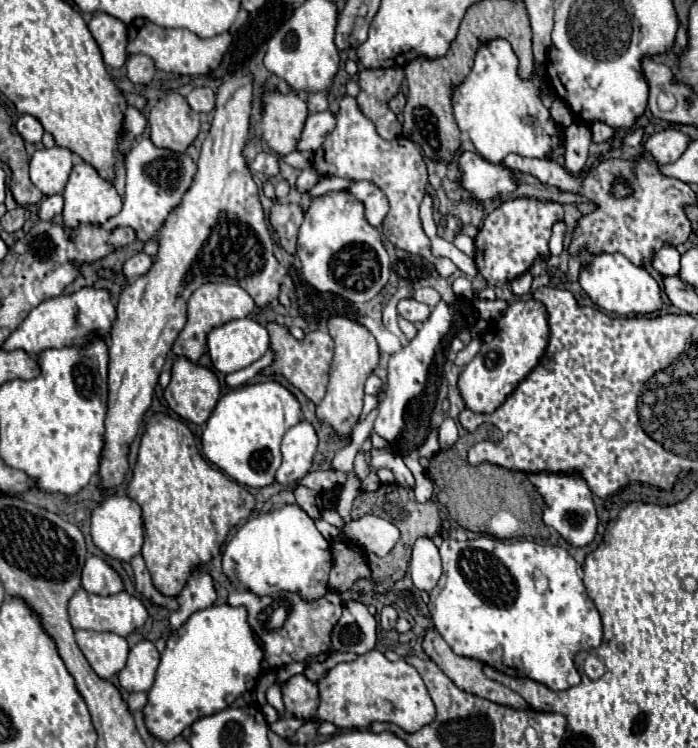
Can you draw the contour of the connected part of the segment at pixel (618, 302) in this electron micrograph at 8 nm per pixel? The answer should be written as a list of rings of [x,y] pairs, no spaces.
[[[604,253],[604,255],[594,257],[590,265],[582,267],[580,285],[598,307],[618,313],[618,315],[628,315],[628,313],[650,315],[664,307],[664,301],[662,301],[664,293],[658,281],[644,267],[632,265],[620,253]]]

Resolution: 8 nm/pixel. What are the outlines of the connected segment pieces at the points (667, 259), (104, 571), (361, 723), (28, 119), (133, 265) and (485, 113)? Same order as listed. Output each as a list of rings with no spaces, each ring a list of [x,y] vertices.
[[[662,247],[654,259],[652,259],[652,267],[664,275],[664,277],[672,277],[672,275],[678,275],[680,273],[680,253],[676,251],[676,247]]]
[[[102,557],[86,559],[82,571],[82,587],[88,593],[96,593],[96,595],[116,595],[124,591],[124,583],[120,575]]]
[[[372,649],[360,655],[356,661],[338,663],[320,681],[320,705],[316,717],[330,721],[340,729],[368,727],[372,721],[396,723],[404,731],[418,731],[424,723],[430,723],[436,715],[434,703],[420,673],[404,659],[392,663],[384,653]]]
[[[20,115],[18,123],[16,123],[16,129],[18,129],[18,133],[22,135],[22,139],[28,141],[28,143],[40,143],[40,141],[42,141],[44,127],[42,127],[42,123],[40,123],[36,117],[32,117],[32,115]]]
[[[136,253],[130,259],[124,261],[122,265],[122,275],[126,275],[126,279],[136,279],[140,275],[144,275],[148,271],[148,267],[152,265],[152,257],[146,253]]]
[[[504,39],[480,45],[470,75],[454,89],[452,105],[458,127],[470,135],[478,155],[490,163],[500,163],[508,153],[548,159],[548,151],[564,139],[564,129],[552,121],[550,111],[534,93],[534,83],[518,77],[518,59]]]

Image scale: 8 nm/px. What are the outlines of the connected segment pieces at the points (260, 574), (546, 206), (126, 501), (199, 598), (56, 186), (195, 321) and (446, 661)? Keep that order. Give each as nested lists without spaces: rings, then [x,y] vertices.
[[[286,505],[256,519],[248,519],[222,553],[222,573],[228,581],[232,581],[234,573],[234,583],[244,585],[254,595],[292,591],[304,601],[316,601],[328,593],[330,569],[330,543],[298,505]]]
[[[510,199],[490,211],[474,239],[476,243],[476,267],[488,281],[488,285],[504,285],[526,273],[532,267],[532,261],[538,253],[548,257],[548,237],[552,223],[564,219],[564,209],[556,201],[540,201],[540,199]]]
[[[126,493],[124,495],[110,495],[108,499],[100,501],[92,509],[92,541],[98,549],[102,549],[108,557],[120,559],[120,561],[130,561],[132,555],[140,553],[142,541],[144,541],[144,531],[142,531],[142,511],[140,505],[130,499]]]
[[[204,571],[192,573],[188,585],[178,595],[180,609],[170,615],[170,631],[180,629],[192,613],[212,607],[214,601],[216,601],[216,591],[212,585],[212,577]]]
[[[54,145],[52,149],[36,149],[30,159],[30,179],[44,195],[62,193],[72,171],[72,151]]]
[[[204,283],[202,287],[198,287],[190,301],[188,301],[188,321],[186,327],[180,331],[178,339],[174,341],[172,353],[176,357],[186,357],[192,363],[198,363],[200,357],[206,351],[206,335],[210,329],[220,327],[232,319],[242,319],[248,317],[254,311],[256,303],[254,299],[238,285],[228,285],[228,283]]]
[[[430,629],[430,631],[426,633],[422,647],[424,647],[424,651],[428,653],[428,657],[430,657],[460,689],[464,689],[464,691],[468,691],[468,693],[472,693],[472,695],[480,695],[482,699],[488,699],[488,701],[494,701],[494,703],[512,707],[512,709],[528,709],[528,703],[526,703],[516,691],[508,689],[508,687],[504,687],[504,685],[500,685],[500,683],[496,683],[496,681],[492,681],[492,679],[488,679],[488,677],[484,675],[484,671],[482,671],[484,663],[480,663],[480,661],[476,661],[476,659],[468,659],[468,657],[456,655],[456,653],[448,647],[448,643],[440,637],[440,633],[438,633],[436,629]]]

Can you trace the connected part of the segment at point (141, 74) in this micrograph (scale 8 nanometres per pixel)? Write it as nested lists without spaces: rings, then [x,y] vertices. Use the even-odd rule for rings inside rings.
[[[142,53],[130,55],[128,61],[126,61],[126,69],[128,69],[128,79],[132,83],[142,83],[142,85],[150,83],[154,73],[156,73],[154,61],[148,55],[142,55]]]

